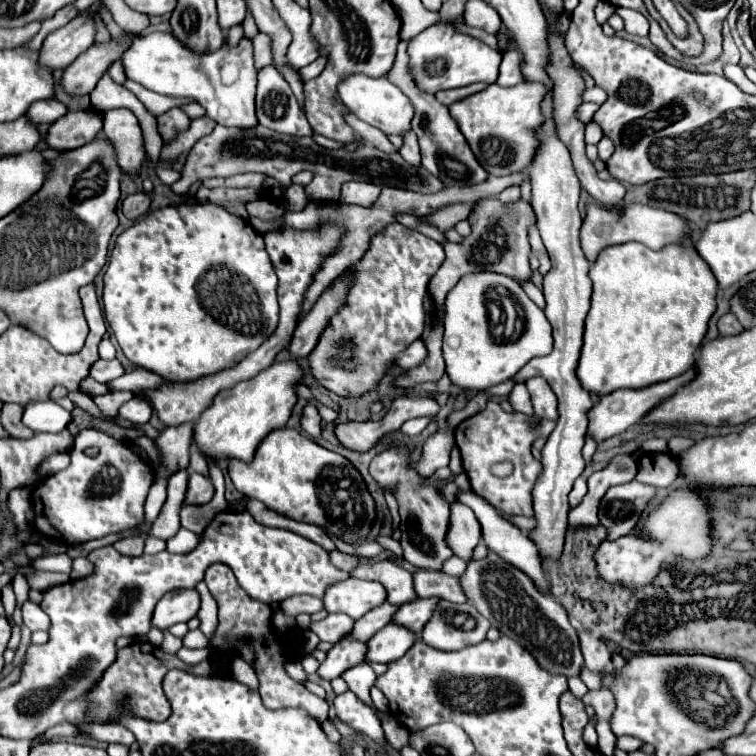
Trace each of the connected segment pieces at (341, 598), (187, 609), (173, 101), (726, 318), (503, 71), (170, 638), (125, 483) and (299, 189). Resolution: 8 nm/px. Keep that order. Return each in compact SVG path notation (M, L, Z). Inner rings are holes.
M353 577L329 587L323 599L329 613L345 613L351 619L363 617L367 611L383 605L385 601L387 591L379 581L361 581Z
M173 589L165 593L153 613L151 627L165 631L175 623L189 621L199 611L199 593L195 589Z
M125 81L123 83L129 91L133 91L143 103L145 103L145 107L155 115L155 117L159 117L161 113L165 113L165 111L169 111L171 107L177 107L177 105L184 105L187 103L193 103L192 99L183 99L183 98L173 98L173 97L163 97L163 95L159 95L159 93L153 93L153 91L149 91L149 89L145 89L145 87L141 87L139 83L135 83L135 81Z
M729 311L719 319L719 335L739 335L743 331L743 325L737 321L737 317Z
M507 49L503 53L503 61L499 67L499 79L497 85L517 85L519 81L523 81L521 71L519 71L519 63L521 63L521 55L515 49Z
M165 631L163 635L165 635L165 639L163 639L163 643L161 643L161 651L163 651L163 653L169 653L169 655L175 655L175 653L183 647L181 639L175 637L175 635L171 635L169 631Z
M95 429L79 431L69 455L71 465L67 469L43 479L33 489L35 531L79 545L109 533L133 529L143 521L143 503L155 481L155 473L147 461L123 441ZM91 447L97 447L97 455L87 455Z
M291 185L291 187L287 187L285 199L287 199L287 209L289 211L295 211L295 209L299 211L299 209L303 209L309 203L303 185Z

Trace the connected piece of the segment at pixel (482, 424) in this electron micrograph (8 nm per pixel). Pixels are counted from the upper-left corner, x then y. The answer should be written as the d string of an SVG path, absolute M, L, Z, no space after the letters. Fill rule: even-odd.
M489 401L487 407L461 421L455 429L455 443L463 457L463 469L471 479L471 487L487 499L493 507L511 513L511 515L529 515L529 491L537 479L537 471L541 471L541 463L531 455L531 445L541 437L549 436L556 426L556 421L537 419L535 415L525 413L507 413L499 407L499 403ZM509 461L513 471L509 477L495 477L491 467L495 463Z

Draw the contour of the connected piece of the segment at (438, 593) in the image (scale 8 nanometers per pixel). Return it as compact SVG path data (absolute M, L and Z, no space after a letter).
M417 571L413 575L419 597L443 597L453 603L465 603L465 595L457 583L457 577L449 577L441 571Z

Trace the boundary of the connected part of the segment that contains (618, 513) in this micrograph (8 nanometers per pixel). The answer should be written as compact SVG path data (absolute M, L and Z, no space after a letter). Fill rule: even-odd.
M635 479L609 487L599 505L599 523L607 529L607 539L627 535L649 507L653 493L651 485Z

